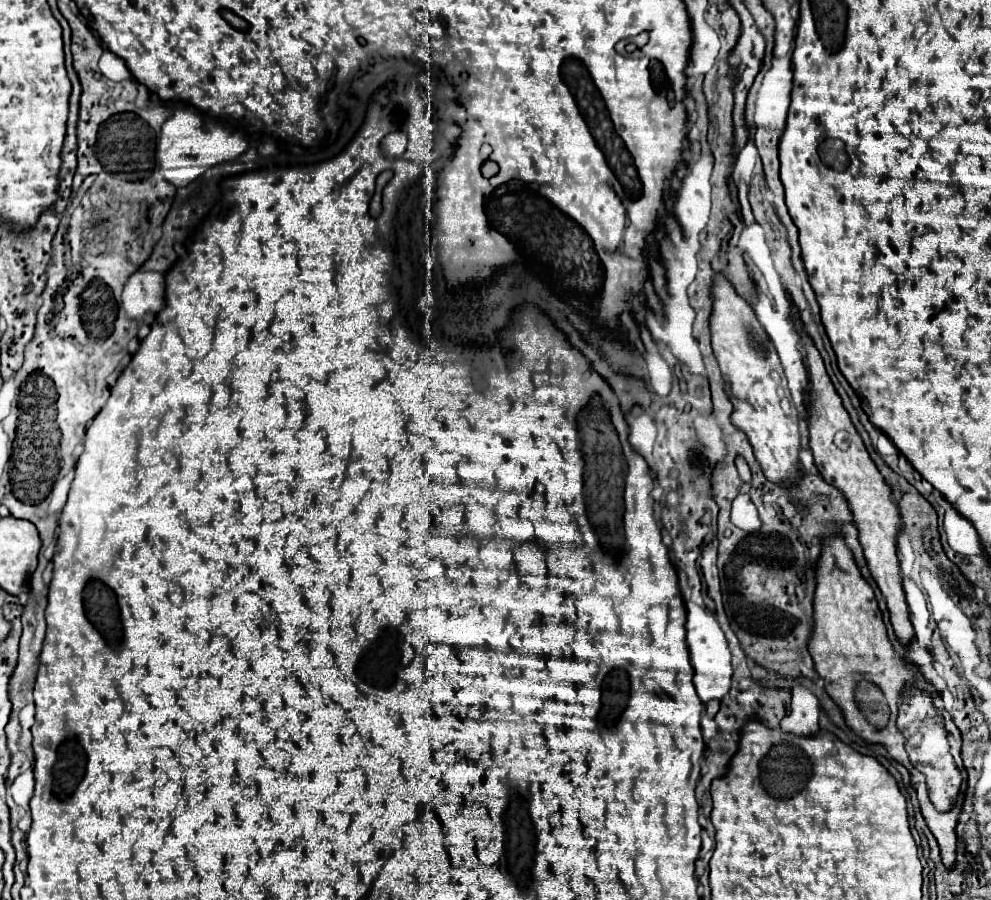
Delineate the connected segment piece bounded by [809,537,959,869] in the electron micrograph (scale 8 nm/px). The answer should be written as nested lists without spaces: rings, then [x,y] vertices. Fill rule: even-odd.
[[[831,537],[825,541],[825,551],[821,551],[821,563],[817,563],[817,589],[815,589],[815,629],[809,641],[809,651],[815,663],[815,671],[819,673],[819,677],[825,681],[825,691],[829,693],[829,697],[839,705],[839,709],[843,711],[845,723],[865,741],[871,745],[883,745],[887,749],[887,755],[905,765],[907,771],[911,773],[911,783],[917,789],[917,799],[923,811],[923,817],[931,829],[931,833],[935,835],[939,849],[941,849],[941,857],[943,857],[943,865],[947,869],[951,869],[955,865],[955,849],[957,849],[957,835],[955,835],[955,827],[959,821],[957,813],[945,813],[941,815],[927,799],[927,791],[919,789],[919,771],[911,765],[911,761],[907,759],[905,753],[905,741],[901,737],[901,731],[895,725],[897,719],[897,707],[901,703],[901,691],[905,687],[911,685],[911,679],[915,675],[915,671],[905,665],[897,653],[893,651],[893,645],[887,637],[887,629],[881,617],[881,611],[877,607],[877,599],[873,595],[873,589],[869,587],[869,583],[861,577],[853,553],[845,547],[841,537]],[[859,681],[871,681],[873,685],[877,685],[883,695],[885,701],[891,709],[891,721],[889,725],[879,731],[875,727],[871,727],[863,715],[859,715],[859,707],[855,703],[855,687]]]

